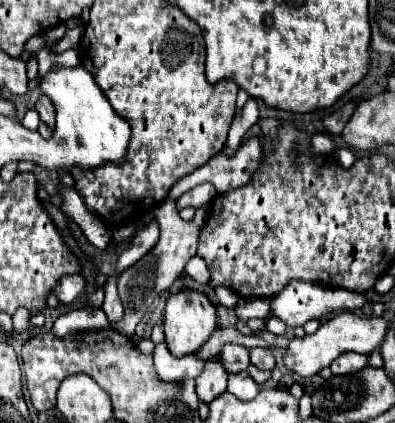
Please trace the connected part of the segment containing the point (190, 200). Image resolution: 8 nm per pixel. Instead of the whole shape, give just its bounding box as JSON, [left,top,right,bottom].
[176,183,216,211]

